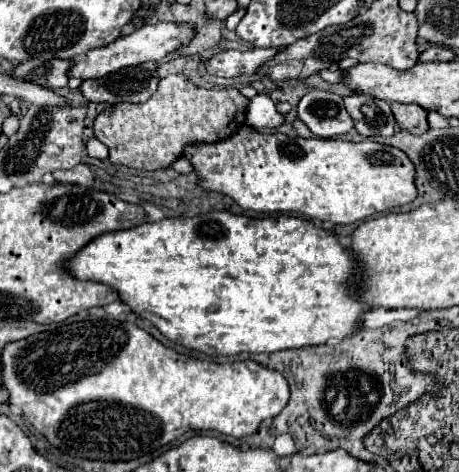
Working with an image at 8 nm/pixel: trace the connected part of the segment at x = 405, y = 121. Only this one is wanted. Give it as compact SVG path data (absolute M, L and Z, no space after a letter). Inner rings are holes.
M392 103L392 113L396 117L396 123L400 129L412 133L412 135L422 135L428 131L428 121L426 121L426 111L418 105L404 105L404 103Z

